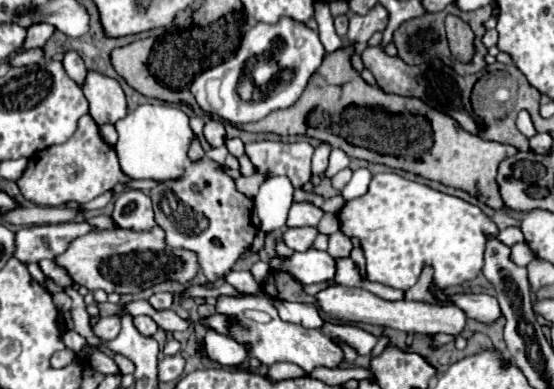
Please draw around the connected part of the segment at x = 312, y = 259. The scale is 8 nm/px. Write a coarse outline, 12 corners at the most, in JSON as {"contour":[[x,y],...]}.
{"contour":[[308,248],[292,256],[274,254],[272,270],[300,284],[334,280],[328,252]]}

